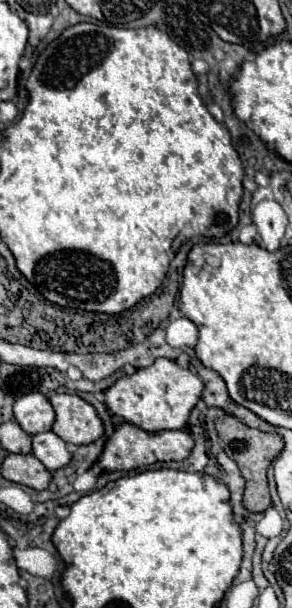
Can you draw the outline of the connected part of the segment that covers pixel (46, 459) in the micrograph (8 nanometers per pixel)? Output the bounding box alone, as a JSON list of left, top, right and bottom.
[33,431,71,471]

